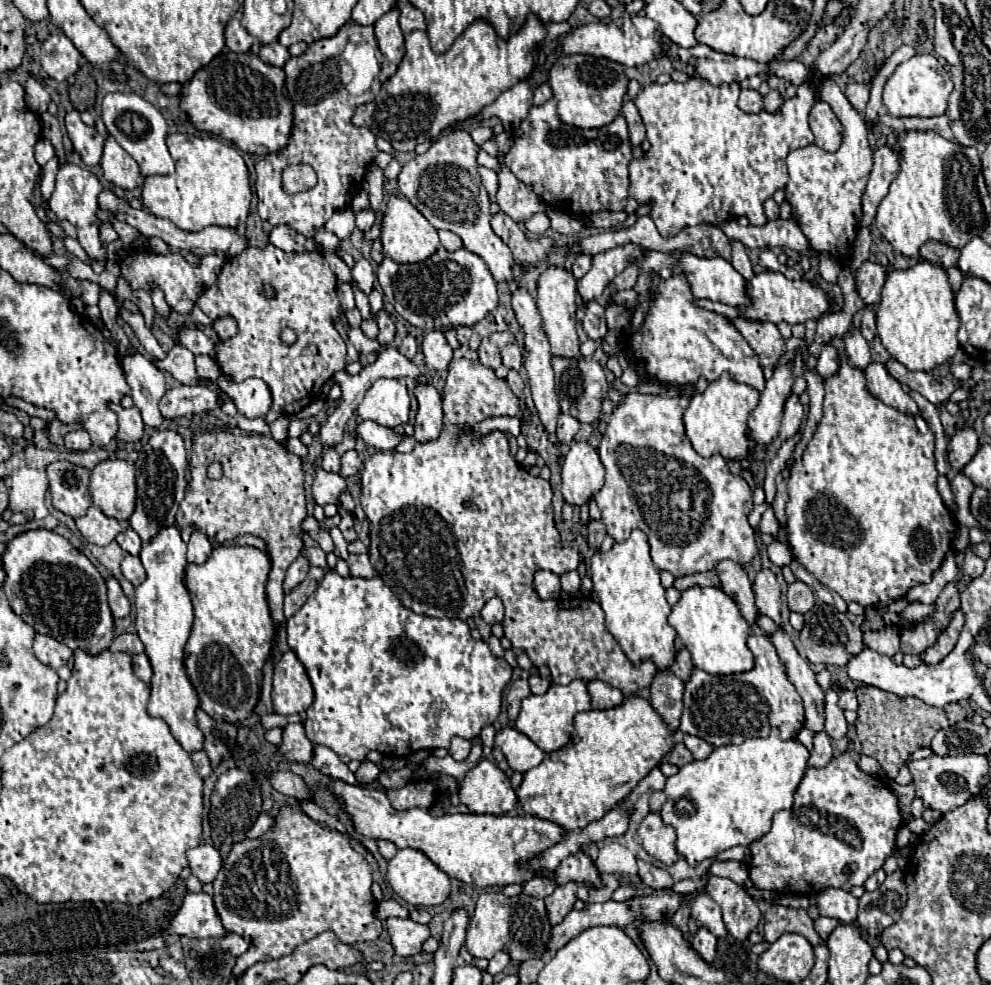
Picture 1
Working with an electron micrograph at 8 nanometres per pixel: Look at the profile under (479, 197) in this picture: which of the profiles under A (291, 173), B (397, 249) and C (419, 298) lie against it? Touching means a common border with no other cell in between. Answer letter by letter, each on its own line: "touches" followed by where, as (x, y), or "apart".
A: apart
B: touches (418, 212)
C: touches (483, 260)

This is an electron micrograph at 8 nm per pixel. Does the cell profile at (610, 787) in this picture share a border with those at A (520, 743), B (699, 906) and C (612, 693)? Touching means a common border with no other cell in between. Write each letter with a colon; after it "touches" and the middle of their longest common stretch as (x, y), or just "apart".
A: touches (535, 765)
B: apart
C: touches (609, 707)

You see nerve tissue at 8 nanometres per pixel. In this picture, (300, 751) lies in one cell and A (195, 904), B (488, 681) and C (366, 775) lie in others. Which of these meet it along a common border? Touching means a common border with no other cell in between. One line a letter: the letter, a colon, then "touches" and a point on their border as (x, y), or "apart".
A: apart
B: touches (306, 734)
C: apart

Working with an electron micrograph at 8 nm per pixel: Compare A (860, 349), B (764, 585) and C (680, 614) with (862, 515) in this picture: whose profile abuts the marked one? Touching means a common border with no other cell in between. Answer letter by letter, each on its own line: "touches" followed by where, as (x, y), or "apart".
A: touches (848, 360)
B: apart
C: apart

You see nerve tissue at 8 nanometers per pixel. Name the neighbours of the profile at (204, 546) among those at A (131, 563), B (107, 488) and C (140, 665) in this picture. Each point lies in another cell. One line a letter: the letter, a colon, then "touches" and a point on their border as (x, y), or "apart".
A: apart
B: apart
C: apart

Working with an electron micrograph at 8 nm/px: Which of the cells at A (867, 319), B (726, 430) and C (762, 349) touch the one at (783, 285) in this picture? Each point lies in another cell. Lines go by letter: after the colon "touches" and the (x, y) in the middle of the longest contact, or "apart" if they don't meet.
A: apart
B: apart
C: touches (767, 321)

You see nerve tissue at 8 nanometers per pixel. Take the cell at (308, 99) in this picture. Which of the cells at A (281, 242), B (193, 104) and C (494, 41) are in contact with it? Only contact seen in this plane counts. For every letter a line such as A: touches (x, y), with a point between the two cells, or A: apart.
A: touches (295, 230)
B: touches (292, 117)
C: touches (362, 126)

